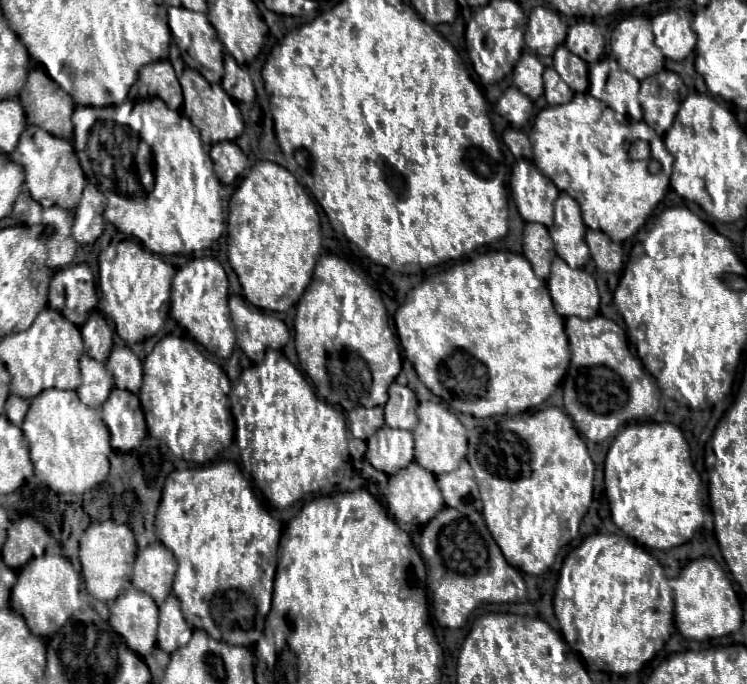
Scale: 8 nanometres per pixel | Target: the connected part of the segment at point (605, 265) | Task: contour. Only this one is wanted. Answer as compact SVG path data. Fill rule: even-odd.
M587 230L587 246L591 250L593 262L601 270L607 270L607 272L621 272L623 270L619 244L615 244L611 238L607 238L607 234Z

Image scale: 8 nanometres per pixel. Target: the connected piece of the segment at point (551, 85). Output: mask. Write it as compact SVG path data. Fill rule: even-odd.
M545 68L543 82L545 82L545 98L551 106L567 104L573 98L573 90L559 78L559 74L553 68Z

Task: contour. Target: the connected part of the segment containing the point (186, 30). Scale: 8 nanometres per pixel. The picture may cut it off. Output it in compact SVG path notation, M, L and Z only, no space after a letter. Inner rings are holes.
M167 8L167 22L173 32L173 40L181 50L183 62L193 68L195 72L203 74L203 78L211 84L221 82L223 78L223 44L219 42L215 28L207 20L205 14L193 12L193 10L183 10L183 8Z

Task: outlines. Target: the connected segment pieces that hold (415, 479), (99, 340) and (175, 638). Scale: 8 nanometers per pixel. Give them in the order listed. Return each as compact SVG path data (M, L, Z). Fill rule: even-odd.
M411 462L407 468L389 478L385 506L403 524L427 524L431 518L435 518L439 510L445 508L445 500L441 496L441 490L437 488L435 474L425 472L417 462Z
M91 312L87 322L81 326L83 338L83 354L95 358L97 362L105 362L111 352L111 336L113 332L107 326L107 320L101 312Z
M169 594L163 602L159 602L157 610L159 610L159 630L157 630L159 648L165 652L175 652L177 648L189 642L193 630L185 622L179 610L179 600L173 594Z

